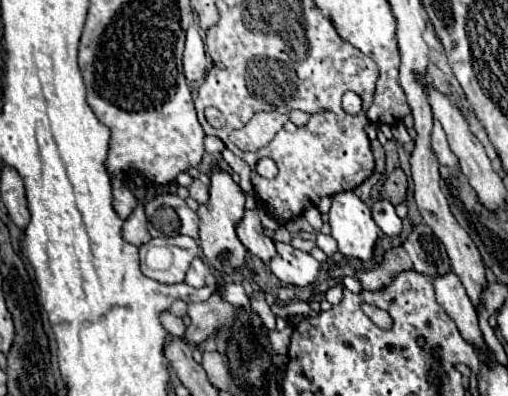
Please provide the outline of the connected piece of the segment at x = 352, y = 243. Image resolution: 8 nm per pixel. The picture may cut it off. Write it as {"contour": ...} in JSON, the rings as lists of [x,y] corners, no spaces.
{"contour":[[[338,192],[332,196],[328,216],[338,250],[346,258],[370,260],[380,232],[370,208],[354,192]]]}

